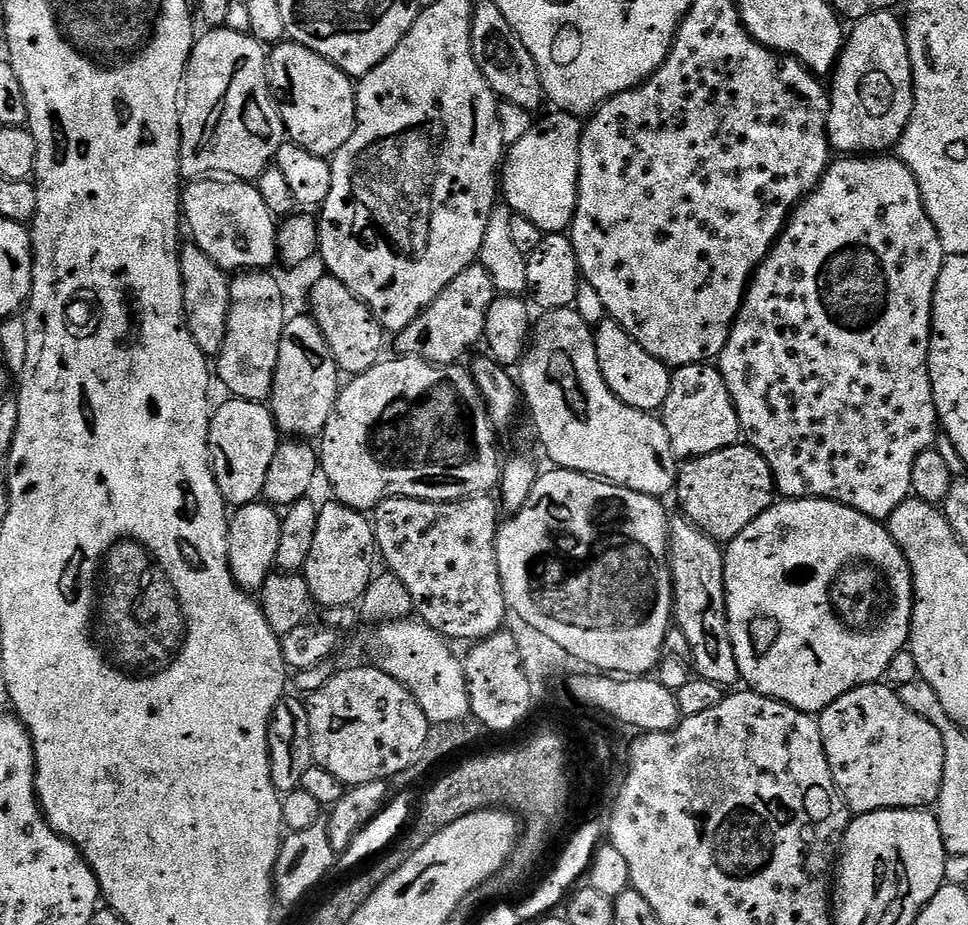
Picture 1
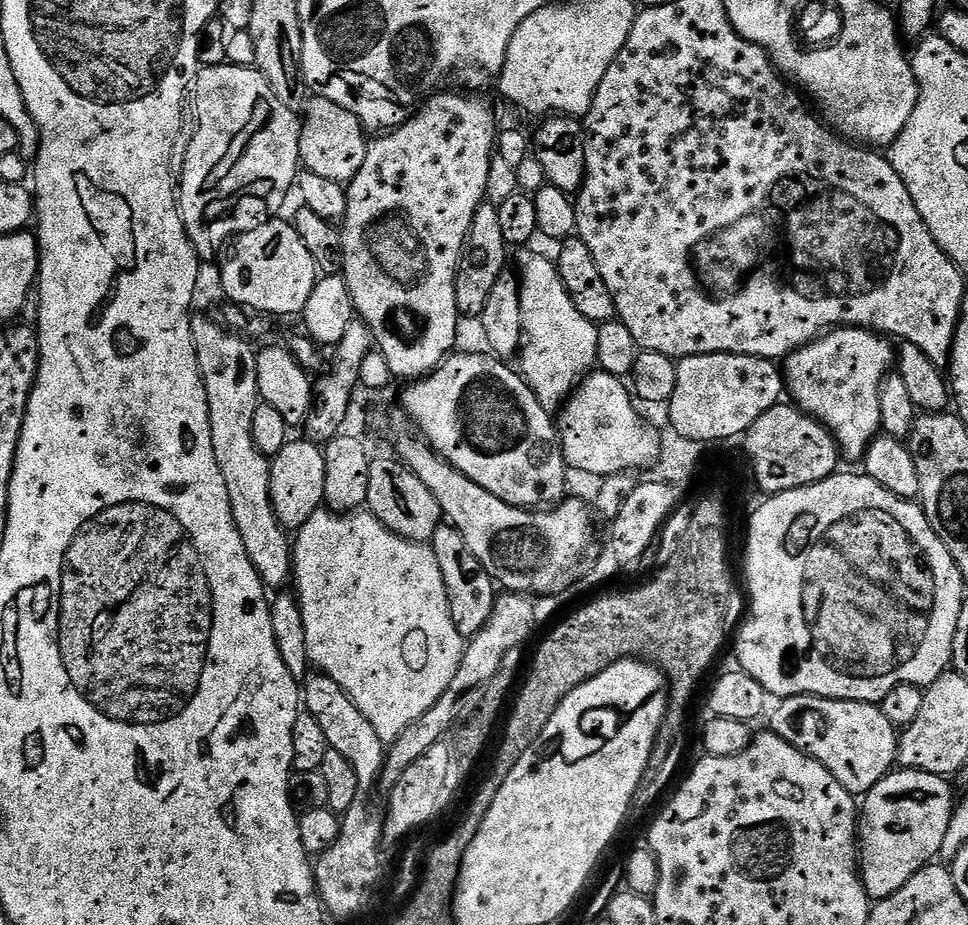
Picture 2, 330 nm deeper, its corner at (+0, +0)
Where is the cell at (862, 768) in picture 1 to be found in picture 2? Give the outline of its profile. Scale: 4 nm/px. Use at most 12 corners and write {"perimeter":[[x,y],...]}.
{"perimeter":[[785,696],[771,731],[860,798],[897,763],[876,704]]}

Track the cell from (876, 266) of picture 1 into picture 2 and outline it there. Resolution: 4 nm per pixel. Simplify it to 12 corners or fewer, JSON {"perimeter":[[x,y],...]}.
{"perimeter":[[841,326],[783,361],[845,461],[881,435],[892,344]]}

